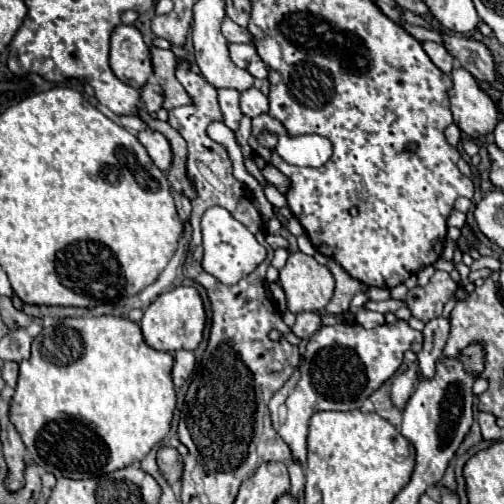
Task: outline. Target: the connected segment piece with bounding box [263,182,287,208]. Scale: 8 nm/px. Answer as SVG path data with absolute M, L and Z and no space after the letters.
M265 182L265 184L263 184L263 192L265 192L267 200L269 200L273 206L277 206L277 208L281 208L281 206L285 206L285 204L287 204L285 196L283 196L283 194L273 186L273 184Z

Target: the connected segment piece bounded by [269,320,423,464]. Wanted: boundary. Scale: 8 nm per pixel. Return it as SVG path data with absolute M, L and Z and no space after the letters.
M405 320L373 330L365 330L361 324L335 324L313 334L301 364L269 402L273 428L289 444L293 458L301 464L307 460L309 418L315 412L361 408L365 398L397 372L403 362L403 352L421 350L421 346L423 334L413 330Z

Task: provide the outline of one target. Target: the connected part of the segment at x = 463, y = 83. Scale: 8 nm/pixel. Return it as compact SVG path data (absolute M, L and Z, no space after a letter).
M453 68L451 80L453 86L449 88L449 102L453 122L459 130L475 140L493 132L499 120L499 110L489 94L481 90L475 76L465 68Z

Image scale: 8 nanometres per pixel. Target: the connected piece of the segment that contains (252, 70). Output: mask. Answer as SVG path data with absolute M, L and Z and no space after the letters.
M253 60L251 64L249 64L249 68L247 68L247 72L253 76L253 78L259 78L259 80L263 80L263 78L267 78L267 66L265 66L265 62L263 60Z

